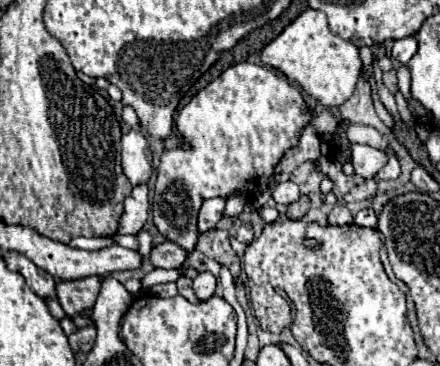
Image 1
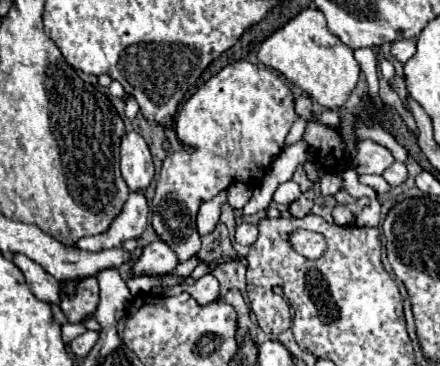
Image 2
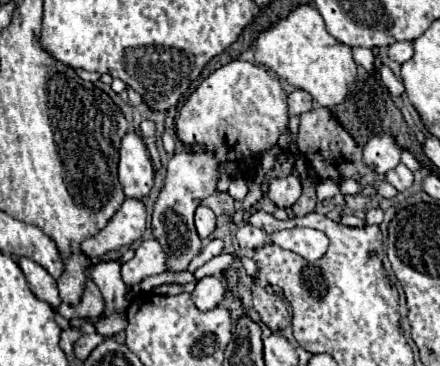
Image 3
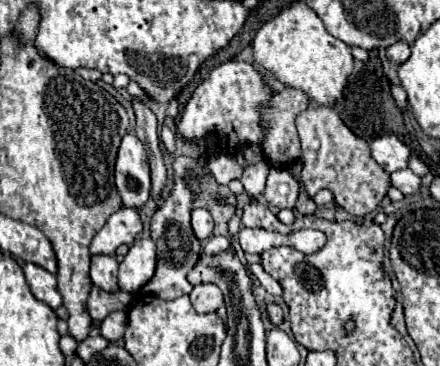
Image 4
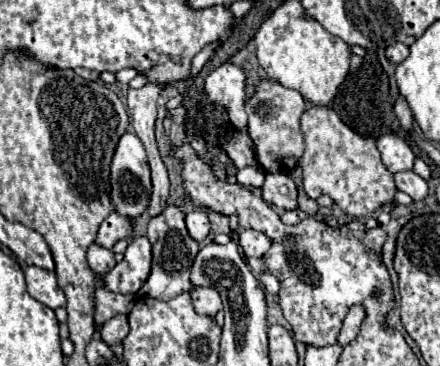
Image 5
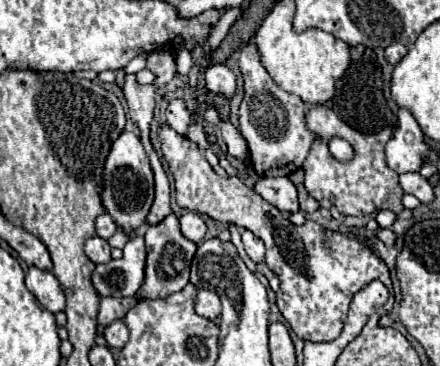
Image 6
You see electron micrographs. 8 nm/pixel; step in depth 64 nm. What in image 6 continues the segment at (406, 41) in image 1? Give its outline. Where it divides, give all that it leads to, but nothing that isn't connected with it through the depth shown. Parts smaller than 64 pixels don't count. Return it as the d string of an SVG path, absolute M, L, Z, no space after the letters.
M394 42L394 44L390 44L384 52L386 52L386 58L388 58L388 62L390 62L390 64L398 64L398 62L406 56L406 52L408 52L408 50L406 50L406 46L404 46L404 44Z

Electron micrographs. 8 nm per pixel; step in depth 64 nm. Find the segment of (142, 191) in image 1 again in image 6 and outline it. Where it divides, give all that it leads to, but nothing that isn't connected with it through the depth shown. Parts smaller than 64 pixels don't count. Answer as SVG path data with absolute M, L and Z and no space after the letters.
M102 214L96 218L96 232L100 238L110 240L116 232L122 232L122 228L116 228L116 220L112 220L112 216Z

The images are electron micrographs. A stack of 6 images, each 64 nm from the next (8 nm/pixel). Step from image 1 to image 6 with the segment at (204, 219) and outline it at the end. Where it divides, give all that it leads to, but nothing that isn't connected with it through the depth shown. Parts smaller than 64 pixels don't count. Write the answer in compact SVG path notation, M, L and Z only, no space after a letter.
M188 212L184 216L180 216L180 228L182 228L182 234L192 240L192 242L200 242L204 240L204 234L206 234L206 224L202 220L200 214L194 214L194 212Z

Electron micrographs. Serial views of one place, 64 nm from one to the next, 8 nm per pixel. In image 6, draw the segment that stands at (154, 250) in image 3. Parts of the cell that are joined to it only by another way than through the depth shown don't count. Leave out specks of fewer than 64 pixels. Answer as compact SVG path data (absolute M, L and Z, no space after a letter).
M142 236L128 240L124 246L124 256L112 260L110 264L96 266L92 282L100 296L134 296L144 282L144 260L146 244Z

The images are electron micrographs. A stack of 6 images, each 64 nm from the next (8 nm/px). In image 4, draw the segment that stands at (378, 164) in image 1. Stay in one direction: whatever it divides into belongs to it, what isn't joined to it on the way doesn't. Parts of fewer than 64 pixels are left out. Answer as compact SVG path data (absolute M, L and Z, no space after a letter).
M384 134L376 137L376 140L370 144L372 148L372 158L376 164L380 164L388 174L406 168L410 150L398 140L394 134Z

